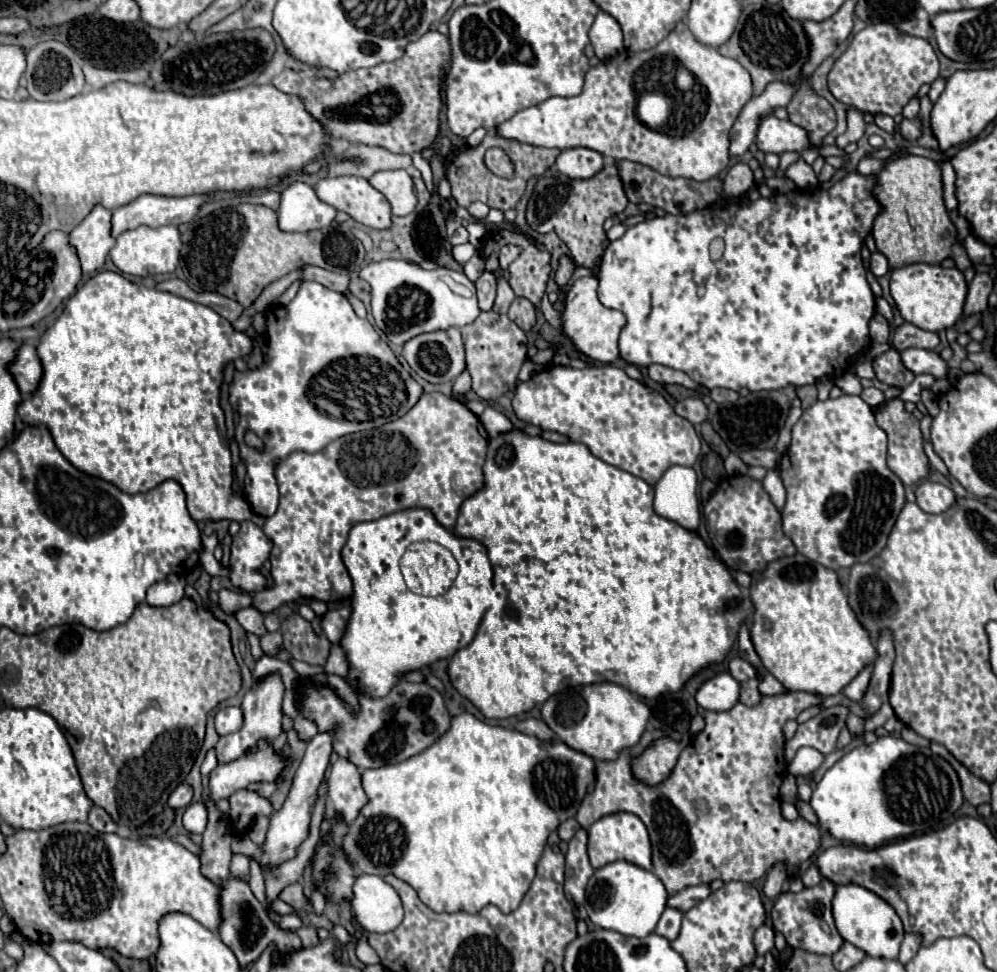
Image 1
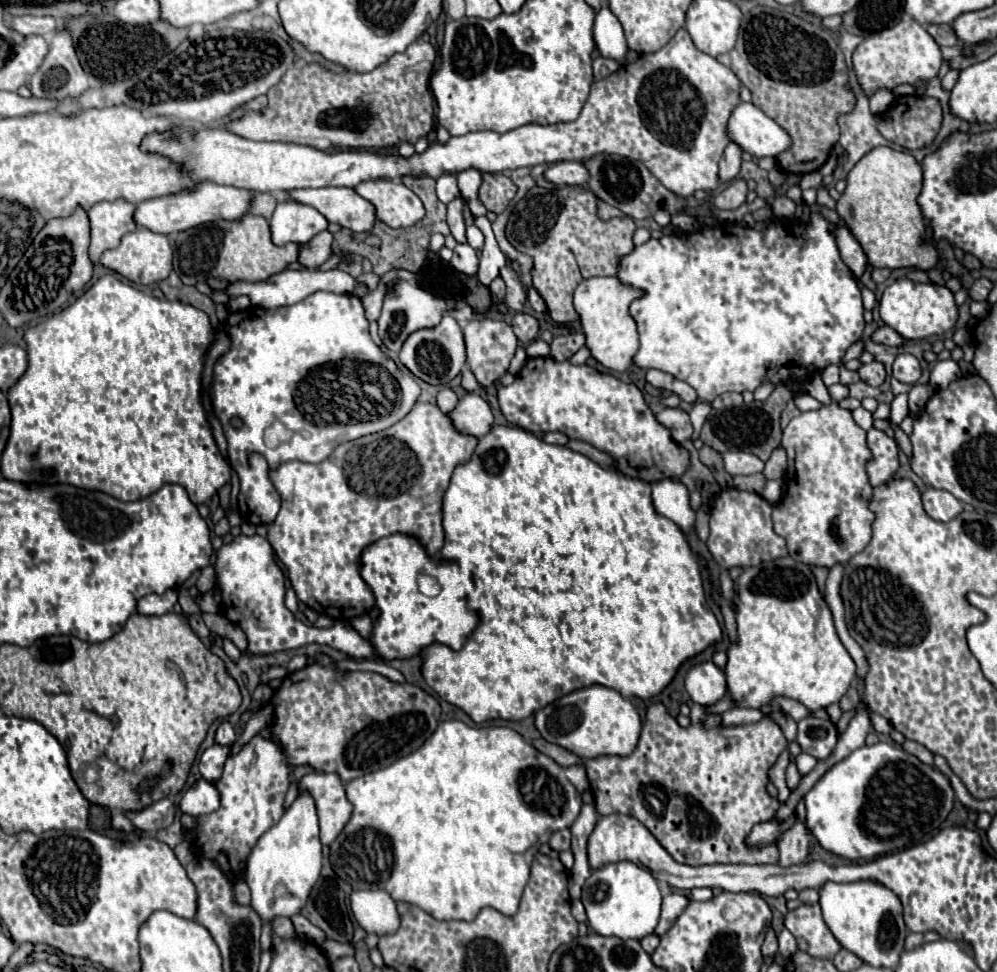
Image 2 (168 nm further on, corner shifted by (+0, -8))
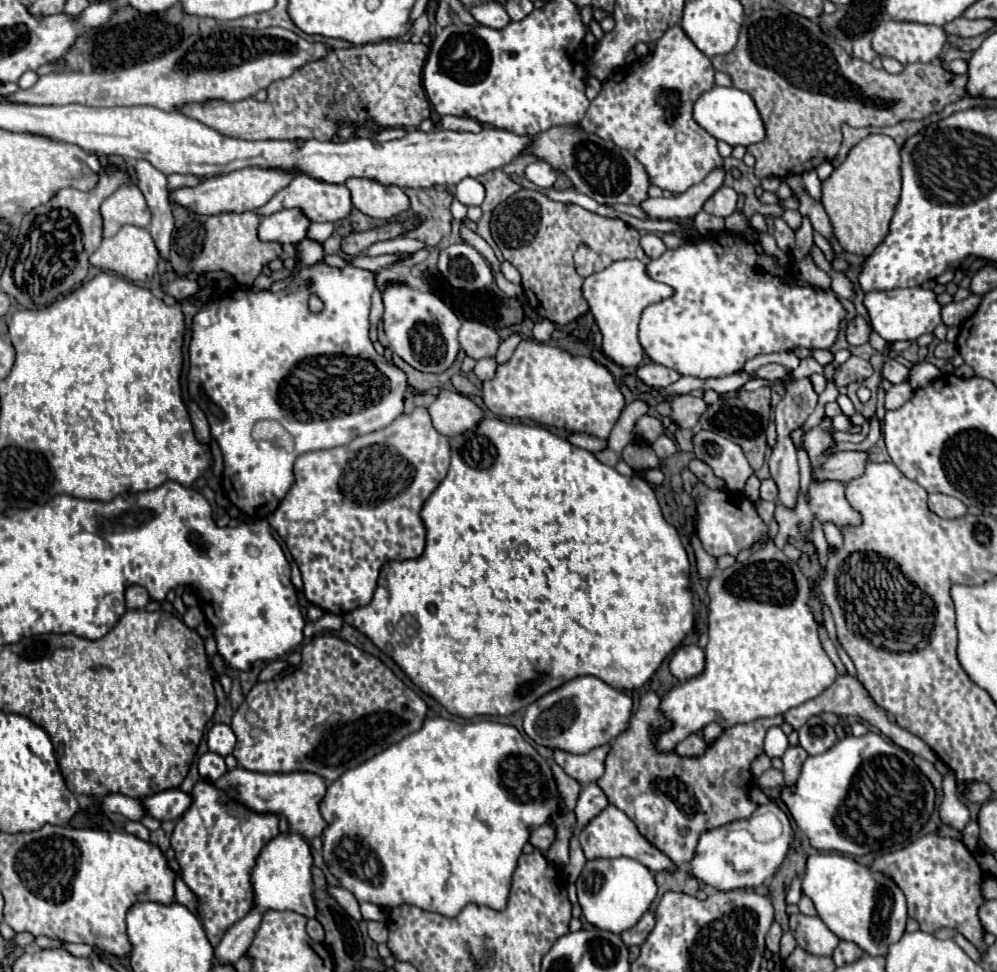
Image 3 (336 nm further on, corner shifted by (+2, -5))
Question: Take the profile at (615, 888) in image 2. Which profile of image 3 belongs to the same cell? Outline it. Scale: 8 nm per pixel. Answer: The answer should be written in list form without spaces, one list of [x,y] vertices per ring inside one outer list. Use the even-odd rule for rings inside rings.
[[[627,857],[587,861],[583,873],[577,879],[577,897],[583,909],[583,917],[597,929],[605,929],[611,933],[623,933],[631,929],[651,907],[655,895],[657,885],[653,873],[639,861]]]

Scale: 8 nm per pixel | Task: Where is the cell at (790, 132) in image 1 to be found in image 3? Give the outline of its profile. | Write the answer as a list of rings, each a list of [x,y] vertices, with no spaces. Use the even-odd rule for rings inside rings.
[[[711,87],[709,91],[701,93],[699,99],[693,105],[693,119],[697,125],[701,125],[709,135],[715,139],[721,139],[729,145],[753,145],[765,139],[765,127],[759,117],[759,111],[751,99],[749,93],[737,89],[737,87]]]

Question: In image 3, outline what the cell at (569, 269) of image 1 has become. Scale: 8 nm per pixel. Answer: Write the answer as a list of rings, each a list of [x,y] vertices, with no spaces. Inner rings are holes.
[[[519,189],[507,203],[503,201],[493,209],[491,235],[503,259],[513,263],[521,273],[521,285],[530,306],[557,325],[567,325],[589,311],[581,295],[583,279],[577,275],[573,260],[579,243],[589,245],[593,251],[601,251],[609,259],[649,261],[639,245],[639,231],[631,229],[625,221],[599,217],[579,205],[555,203],[531,189]]]

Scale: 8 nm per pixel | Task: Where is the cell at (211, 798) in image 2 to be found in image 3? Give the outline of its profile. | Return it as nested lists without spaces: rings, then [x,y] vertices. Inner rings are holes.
[[[167,789],[167,791],[159,791],[151,797],[139,799],[139,803],[143,805],[147,815],[151,815],[163,823],[163,821],[173,821],[173,819],[181,817],[189,809],[191,797],[187,793],[183,793],[181,789]]]

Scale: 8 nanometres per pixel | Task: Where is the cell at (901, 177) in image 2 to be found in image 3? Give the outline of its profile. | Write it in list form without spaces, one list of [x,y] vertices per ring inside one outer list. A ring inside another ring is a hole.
[[[867,135],[821,183],[821,203],[839,245],[853,255],[867,257],[887,235],[893,209],[901,193],[899,145],[887,135]]]

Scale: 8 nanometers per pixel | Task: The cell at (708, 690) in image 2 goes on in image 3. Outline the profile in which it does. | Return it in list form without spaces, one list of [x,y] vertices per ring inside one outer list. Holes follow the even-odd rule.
[[[699,645],[679,647],[669,661],[669,671],[679,681],[685,681],[687,677],[699,675],[703,671],[703,649],[699,649]]]

